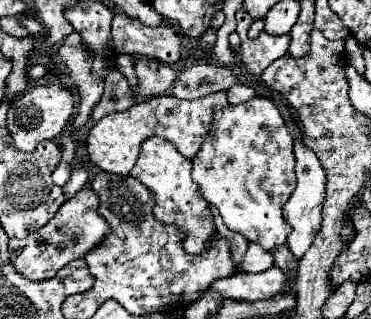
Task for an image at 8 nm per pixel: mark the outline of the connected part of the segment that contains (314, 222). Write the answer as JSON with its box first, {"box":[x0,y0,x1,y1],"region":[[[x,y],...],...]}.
{"box":[270,98,326,260],"region":[[[270,98],[272,102],[276,102],[276,106],[280,108],[282,116],[286,118],[286,124],[288,124],[288,130],[292,132],[292,136],[296,138],[294,140],[294,154],[296,154],[296,176],[298,176],[298,184],[296,184],[296,190],[294,194],[290,196],[290,200],[286,202],[284,206],[284,220],[290,224],[290,234],[288,234],[288,248],[290,252],[294,254],[296,260],[300,260],[304,256],[304,252],[310,248],[310,244],[314,242],[314,236],[316,232],[320,230],[320,222],[322,222],[322,200],[324,200],[324,186],[326,186],[326,174],[322,170],[322,166],[318,164],[318,158],[312,150],[306,150],[306,146],[302,146],[302,140],[298,138],[300,132],[298,128],[290,122],[290,112],[286,106],[282,106],[276,98]]]}

